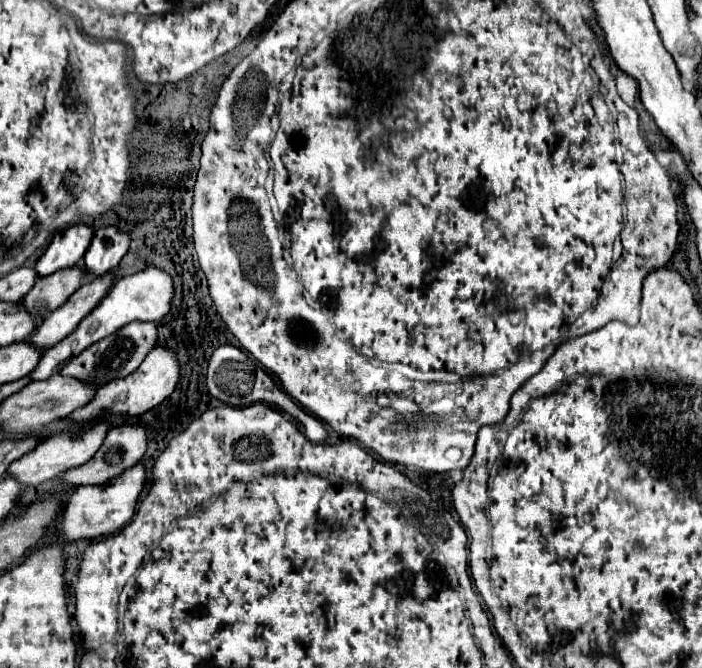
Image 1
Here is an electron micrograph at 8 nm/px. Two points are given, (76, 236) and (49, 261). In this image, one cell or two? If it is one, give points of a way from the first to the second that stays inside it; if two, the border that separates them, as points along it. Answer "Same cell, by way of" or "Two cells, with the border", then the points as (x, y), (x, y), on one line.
Same cell, by way of (49, 257)

